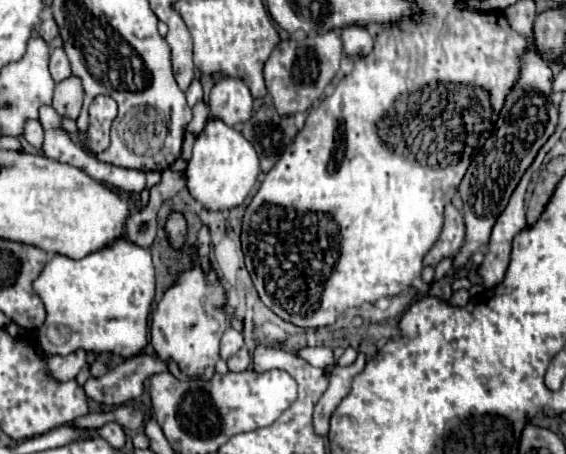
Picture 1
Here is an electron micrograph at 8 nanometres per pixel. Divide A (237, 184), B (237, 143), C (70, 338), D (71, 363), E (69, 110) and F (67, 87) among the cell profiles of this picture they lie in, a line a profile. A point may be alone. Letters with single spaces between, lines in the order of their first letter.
A B
C
D
E F

